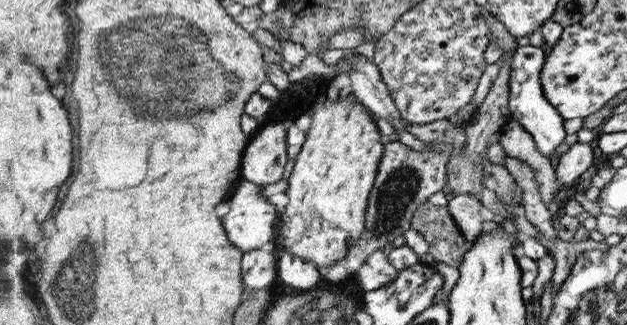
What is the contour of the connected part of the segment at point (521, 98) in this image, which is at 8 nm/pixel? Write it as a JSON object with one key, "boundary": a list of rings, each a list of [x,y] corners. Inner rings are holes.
{"boundary":[[[533,45],[520,46],[514,52],[511,65],[510,93],[509,93],[509,110],[510,118],[514,119],[522,126],[524,130],[532,135],[532,139],[538,148],[538,151],[550,161],[554,161],[554,167],[558,165],[561,155],[552,155],[556,153],[556,147],[564,143],[566,131],[564,130],[565,119],[558,113],[556,107],[550,105],[544,96],[544,90],[541,85],[541,72],[544,68],[545,56],[544,50]]]}

